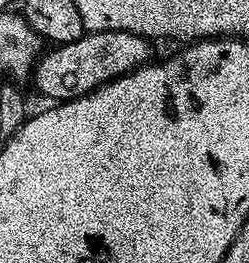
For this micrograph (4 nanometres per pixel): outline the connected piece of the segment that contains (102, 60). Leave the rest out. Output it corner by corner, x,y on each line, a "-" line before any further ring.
93,30
85,32
78,40
73,42
62,42
45,49
36,62
34,79
36,86
56,102
69,102
72,98
81,98
83,94
88,94
104,82
112,82
116,78
121,78
124,74
130,74
140,66
148,65
153,57
149,39
134,32
122,32
121,30

